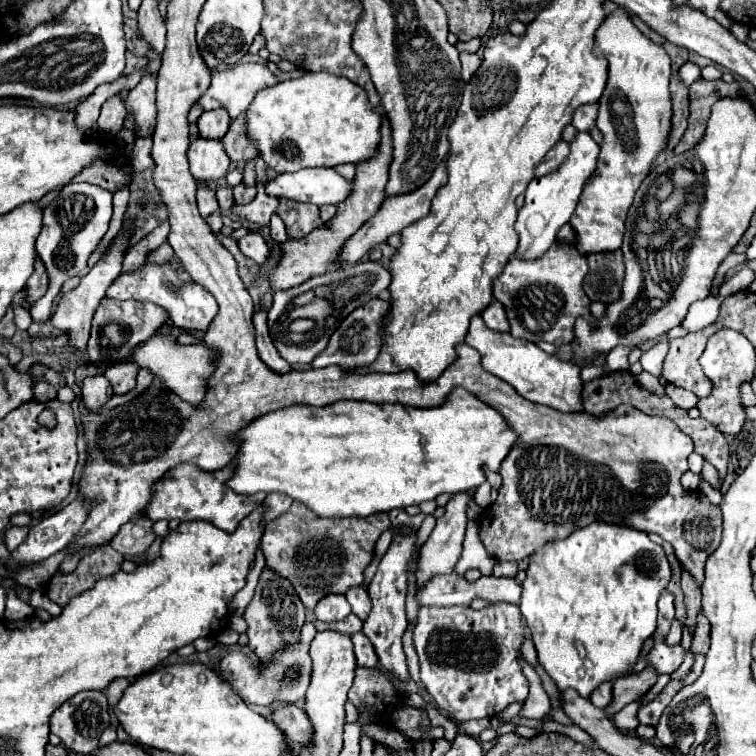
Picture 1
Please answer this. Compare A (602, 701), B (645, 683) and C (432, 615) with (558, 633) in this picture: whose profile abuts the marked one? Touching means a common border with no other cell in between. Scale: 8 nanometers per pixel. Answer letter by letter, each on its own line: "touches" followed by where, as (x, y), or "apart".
A: touches (599, 685)
B: touches (621, 676)
C: touches (524, 620)

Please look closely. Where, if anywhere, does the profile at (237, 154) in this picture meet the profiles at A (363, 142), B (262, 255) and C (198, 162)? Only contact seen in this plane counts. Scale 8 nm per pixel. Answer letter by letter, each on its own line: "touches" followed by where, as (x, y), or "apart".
A: touches (246, 136)
B: apart
C: touches (225, 152)

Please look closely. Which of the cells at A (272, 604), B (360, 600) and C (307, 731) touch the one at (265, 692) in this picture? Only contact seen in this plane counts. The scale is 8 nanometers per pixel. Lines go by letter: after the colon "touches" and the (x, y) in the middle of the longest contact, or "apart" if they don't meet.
A: touches (283, 645)
B: apart
C: touches (287, 703)

